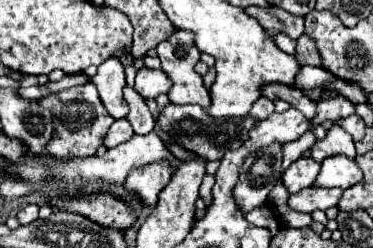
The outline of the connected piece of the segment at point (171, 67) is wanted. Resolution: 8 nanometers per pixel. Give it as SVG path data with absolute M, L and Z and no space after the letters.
M174 30L164 42L158 44L156 50L162 62L162 70L174 82L168 92L170 102L200 104L202 108L206 108L210 104L210 92L208 88L204 88L202 76L194 72L196 62L200 61L194 34L186 30Z

